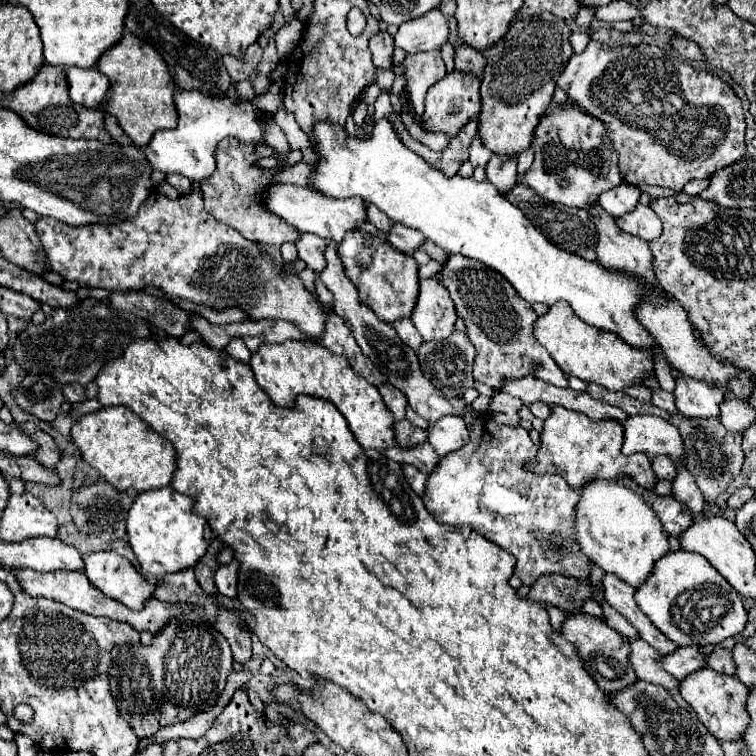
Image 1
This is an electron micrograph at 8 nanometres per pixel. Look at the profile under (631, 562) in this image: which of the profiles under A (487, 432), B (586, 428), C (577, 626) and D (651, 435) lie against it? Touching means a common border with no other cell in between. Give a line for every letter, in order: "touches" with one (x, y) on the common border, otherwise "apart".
A: touches (574, 536)
B: touches (598, 479)
C: apart
D: apart

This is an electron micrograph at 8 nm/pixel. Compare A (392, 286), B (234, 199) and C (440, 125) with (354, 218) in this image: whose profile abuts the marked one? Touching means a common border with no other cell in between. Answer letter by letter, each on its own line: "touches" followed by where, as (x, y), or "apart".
A: touches (346, 234)
B: touches (274, 212)
C: apart

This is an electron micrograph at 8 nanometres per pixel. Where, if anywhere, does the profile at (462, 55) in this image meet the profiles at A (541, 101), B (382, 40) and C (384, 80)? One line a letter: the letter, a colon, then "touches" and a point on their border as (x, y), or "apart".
A: touches (484, 63)
B: apart
C: apart

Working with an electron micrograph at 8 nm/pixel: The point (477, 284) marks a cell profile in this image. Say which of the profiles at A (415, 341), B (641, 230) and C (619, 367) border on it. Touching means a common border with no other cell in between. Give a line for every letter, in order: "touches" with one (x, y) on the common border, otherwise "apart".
A: apart
B: apart
C: touches (547, 349)

